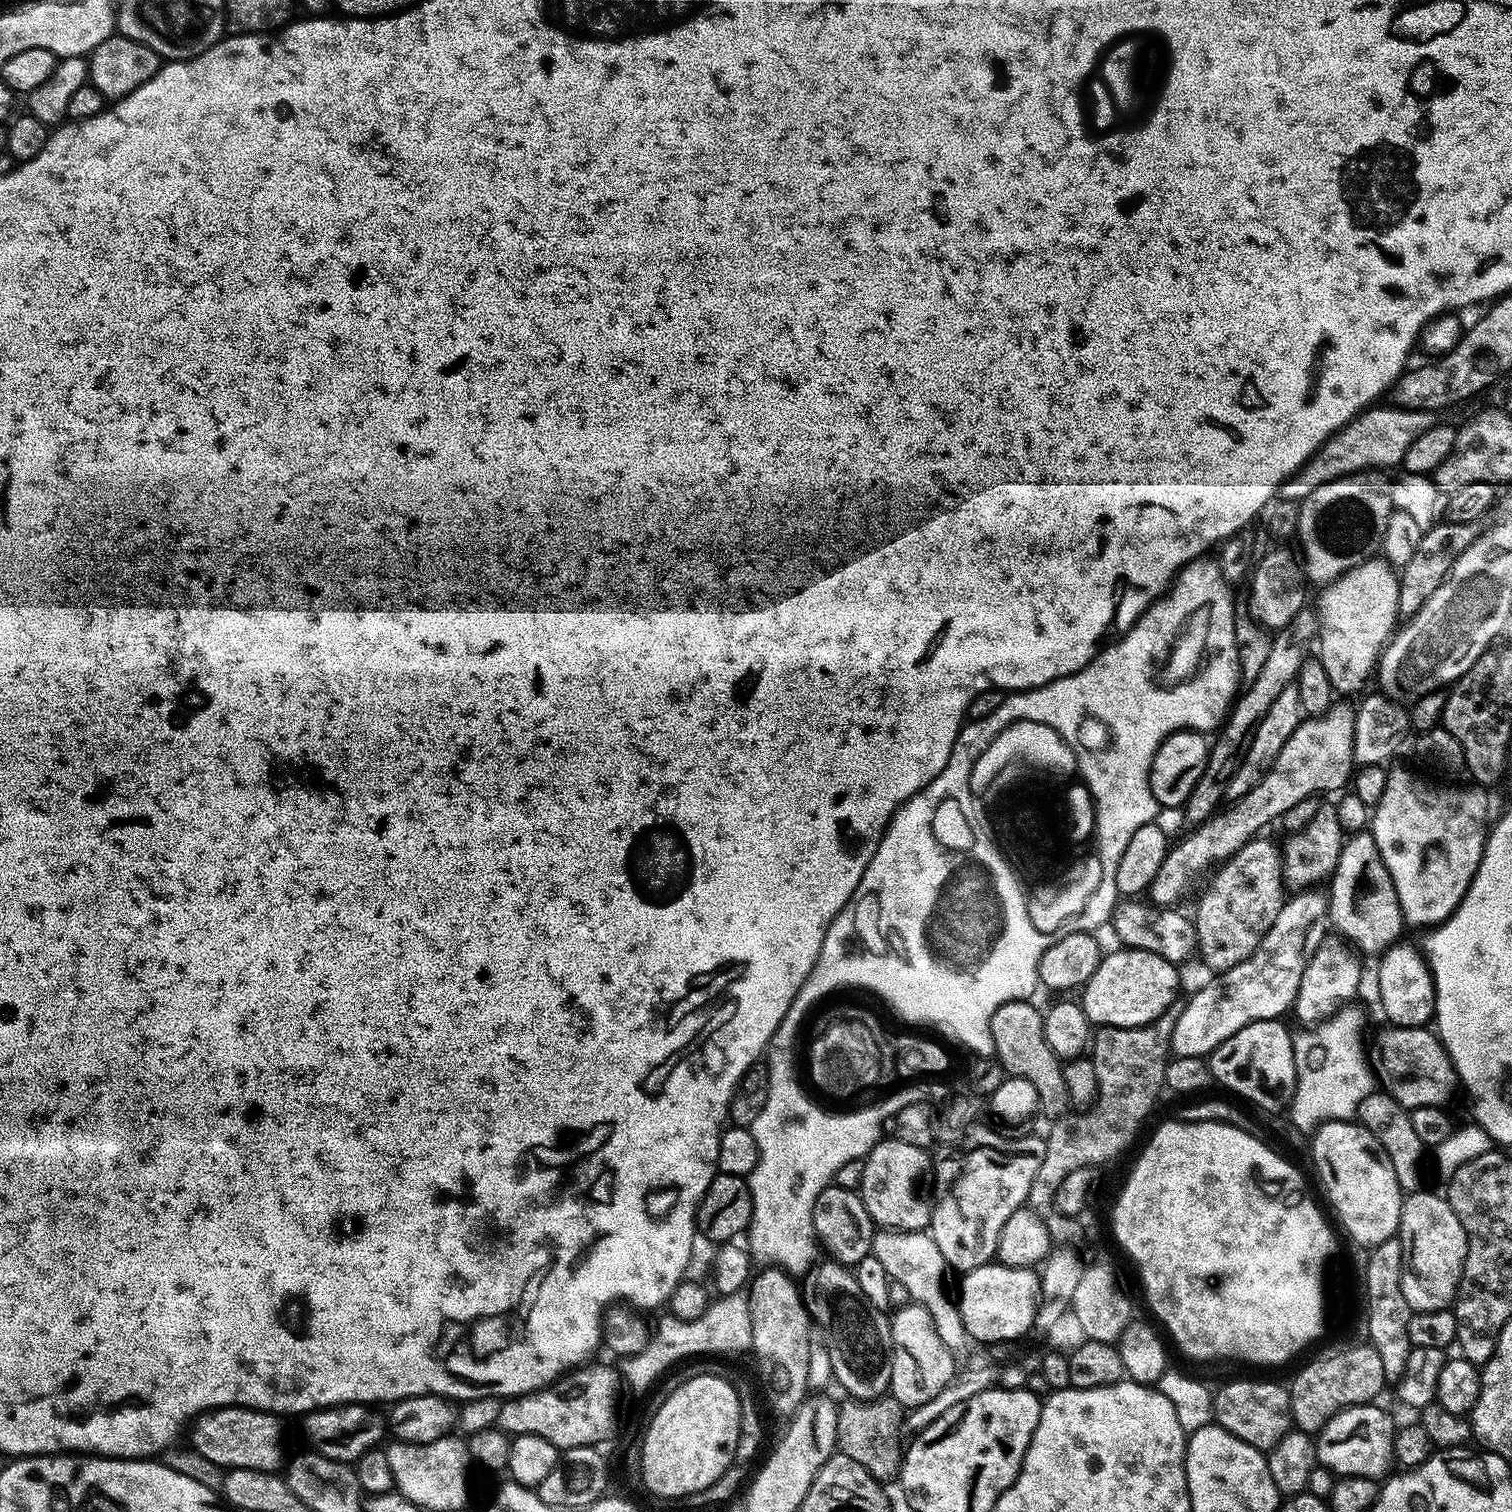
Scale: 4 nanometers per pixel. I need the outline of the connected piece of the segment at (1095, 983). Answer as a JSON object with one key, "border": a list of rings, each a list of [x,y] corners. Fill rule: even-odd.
{"border":[[[1117,947],[1117,952],[1112,952],[1101,959],[1098,970],[1090,974],[1090,978],[1082,989],[1082,1007],[1088,1023],[1093,1026],[1118,1026],[1119,1028],[1133,1028],[1148,1024],[1154,1018],[1158,1018],[1178,998],[1176,992],[1180,988],[1180,976],[1177,965],[1166,962],[1158,954],[1150,954],[1150,950],[1138,950],[1137,948]]]}

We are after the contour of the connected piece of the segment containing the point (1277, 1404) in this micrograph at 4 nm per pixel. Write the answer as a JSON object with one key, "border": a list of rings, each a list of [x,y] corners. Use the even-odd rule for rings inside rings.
{"border":[[[1232,1380],[1216,1388],[1214,1397],[1215,1423],[1250,1446],[1261,1450],[1273,1448],[1282,1442],[1287,1432],[1293,1431],[1290,1398],[1285,1385],[1271,1384],[1268,1380]]]}

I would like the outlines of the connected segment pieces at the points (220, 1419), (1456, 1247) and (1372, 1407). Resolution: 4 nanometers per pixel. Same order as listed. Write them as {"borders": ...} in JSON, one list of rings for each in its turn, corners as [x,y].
{"borders":[[[[213,1408],[195,1417],[192,1428],[191,1447],[202,1458],[210,1458],[221,1470],[249,1468],[263,1472],[276,1472],[285,1463],[284,1428],[281,1417],[253,1408]]],[[[1421,1190],[1405,1195],[1402,1214],[1400,1215],[1400,1231],[1398,1239],[1404,1251],[1404,1269],[1402,1270],[1402,1294],[1406,1294],[1406,1302],[1413,1313],[1445,1310],[1455,1301],[1456,1292],[1460,1289],[1462,1270],[1466,1262],[1468,1235],[1450,1202],[1436,1192]]],[[[1379,1403],[1359,1404],[1353,1408],[1343,1408],[1330,1422],[1326,1422],[1324,1429],[1315,1437],[1316,1462],[1319,1467],[1329,1468],[1333,1476],[1357,1476],[1358,1478],[1370,1478],[1379,1481],[1389,1475],[1394,1461],[1394,1438],[1398,1427],[1397,1421],[1392,1421],[1392,1416],[1384,1408],[1379,1408]]]]}

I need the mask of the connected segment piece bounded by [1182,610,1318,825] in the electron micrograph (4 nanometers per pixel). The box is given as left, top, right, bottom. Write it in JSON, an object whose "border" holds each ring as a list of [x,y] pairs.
{"border":[[[1311,610],[1299,612],[1286,627],[1279,629],[1273,635],[1270,652],[1276,652],[1276,656],[1268,655],[1266,662],[1262,665],[1262,674],[1258,674],[1258,678],[1254,678],[1254,682],[1247,685],[1235,697],[1234,703],[1219,729],[1220,737],[1211,741],[1206,770],[1202,774],[1202,778],[1198,778],[1190,798],[1184,804],[1183,815],[1188,815],[1192,819],[1193,825],[1203,824],[1221,807],[1222,801],[1228,795],[1230,778],[1234,778],[1236,769],[1240,767],[1240,760],[1246,758],[1246,750],[1250,750],[1250,742],[1258,722],[1262,722],[1266,710],[1270,710],[1274,698],[1278,698],[1278,694],[1282,694],[1284,687],[1299,677],[1300,667],[1305,662],[1301,660],[1300,652],[1308,652],[1311,647],[1310,642],[1313,643],[1317,636],[1318,616],[1315,611],[1311,612]]]}

